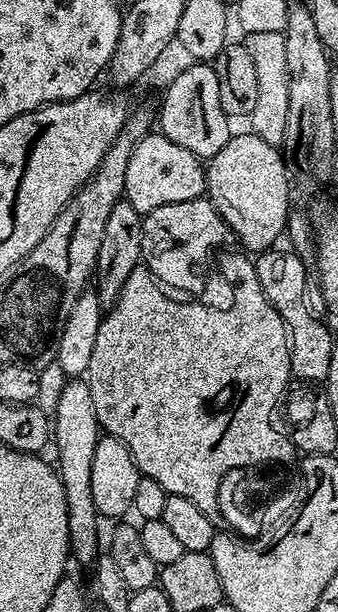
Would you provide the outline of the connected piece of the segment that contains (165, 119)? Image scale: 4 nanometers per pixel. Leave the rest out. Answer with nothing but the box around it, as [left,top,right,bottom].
[157,63,233,159]

